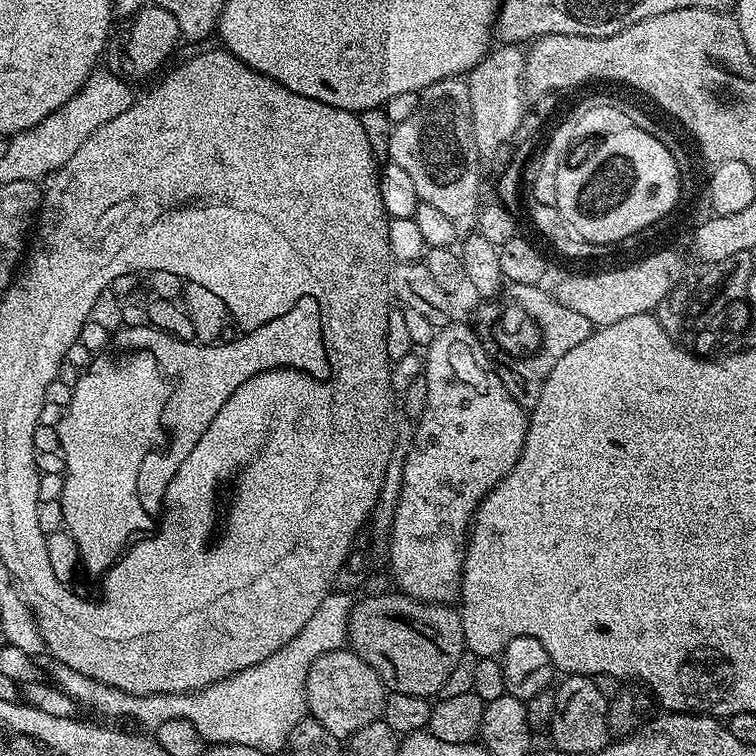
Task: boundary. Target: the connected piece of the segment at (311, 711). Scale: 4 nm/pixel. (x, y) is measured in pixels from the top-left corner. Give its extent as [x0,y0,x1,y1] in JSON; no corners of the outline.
[304,650,386,738]

